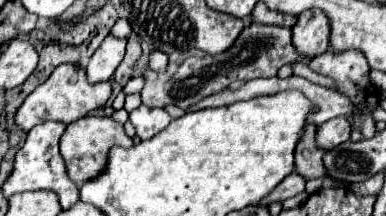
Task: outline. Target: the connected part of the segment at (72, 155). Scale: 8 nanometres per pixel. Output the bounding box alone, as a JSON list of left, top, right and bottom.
[60,116,132,186]

